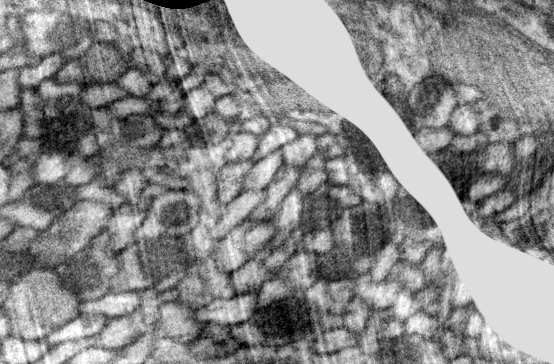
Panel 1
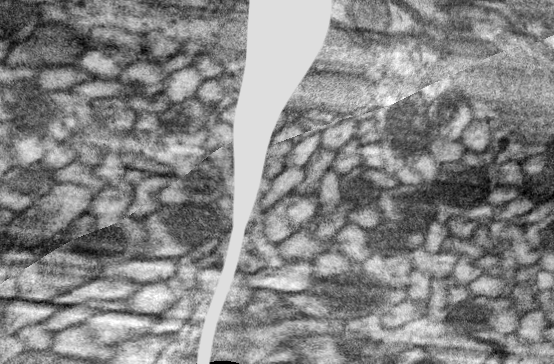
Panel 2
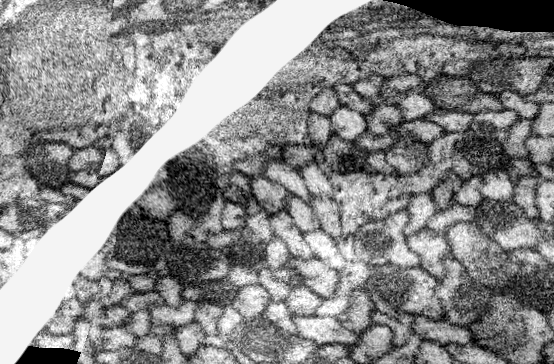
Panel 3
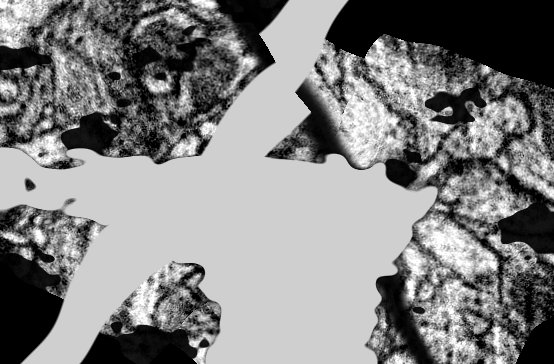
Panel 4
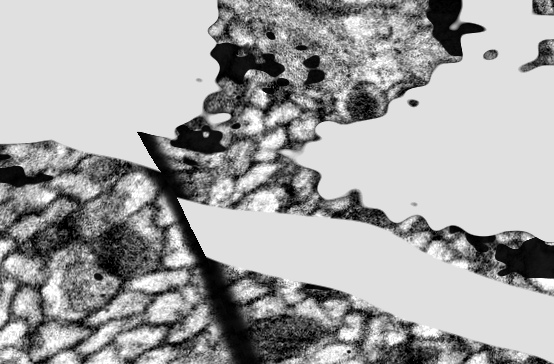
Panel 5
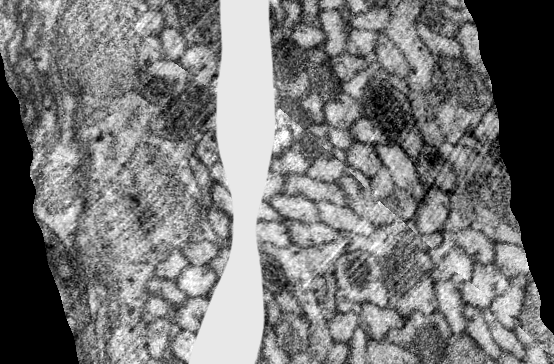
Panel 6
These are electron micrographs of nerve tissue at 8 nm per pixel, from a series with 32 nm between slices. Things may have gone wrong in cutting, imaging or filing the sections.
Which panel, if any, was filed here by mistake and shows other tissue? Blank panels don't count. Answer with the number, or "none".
4

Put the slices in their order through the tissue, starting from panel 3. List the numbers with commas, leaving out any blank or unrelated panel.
3, 6, 1, 2, 5

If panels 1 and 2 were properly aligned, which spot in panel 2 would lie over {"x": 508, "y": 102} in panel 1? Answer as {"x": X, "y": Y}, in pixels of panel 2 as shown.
{"x": 518, "y": 122}

